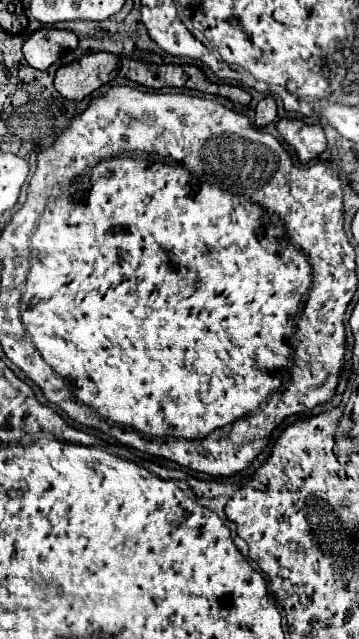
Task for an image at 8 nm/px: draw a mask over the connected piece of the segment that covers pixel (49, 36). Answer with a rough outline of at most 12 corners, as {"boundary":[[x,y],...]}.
{"boundary":[[40,29],[22,51],[34,69],[48,69],[76,49],[72,31]]}

